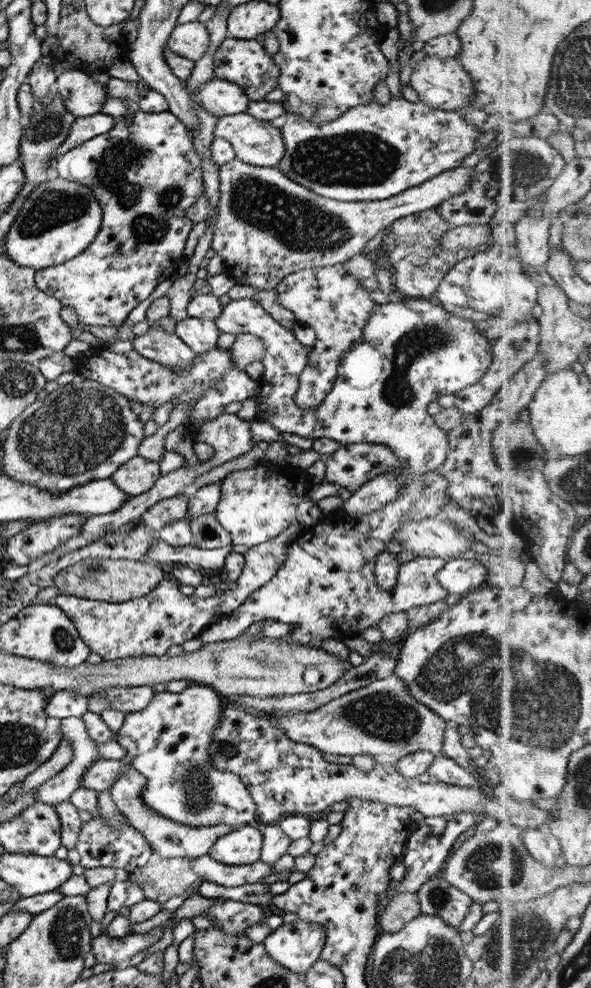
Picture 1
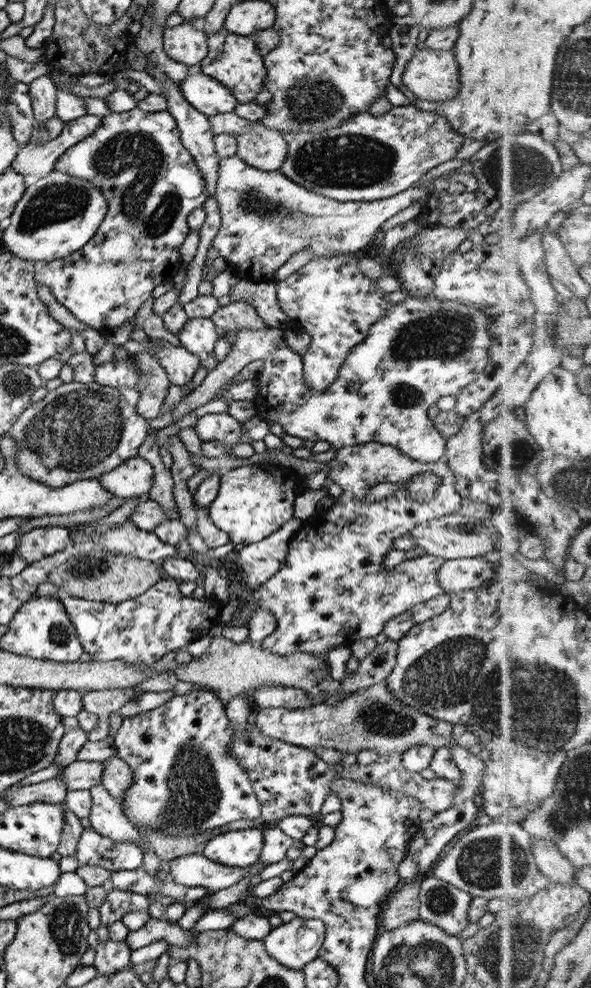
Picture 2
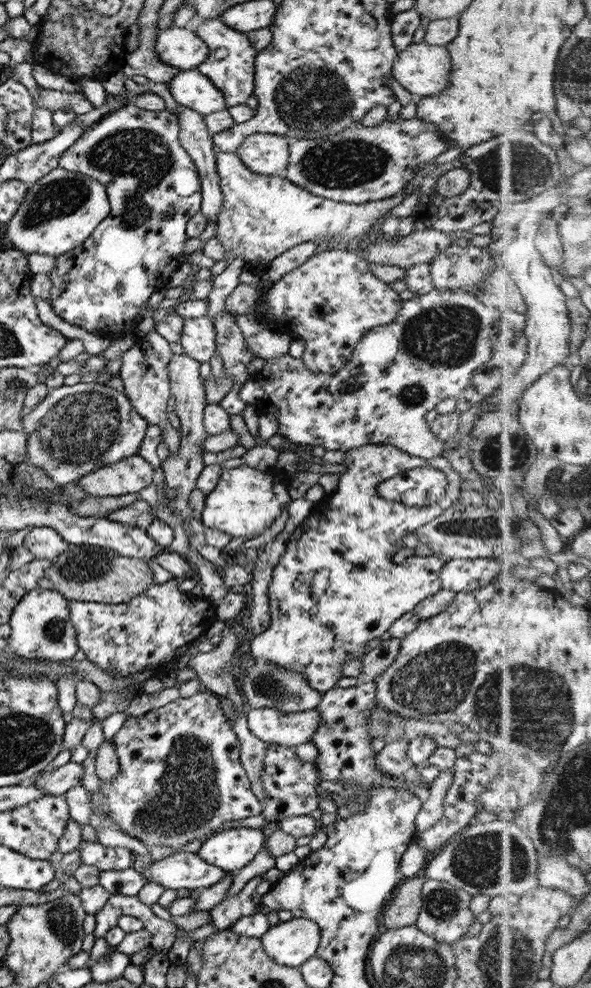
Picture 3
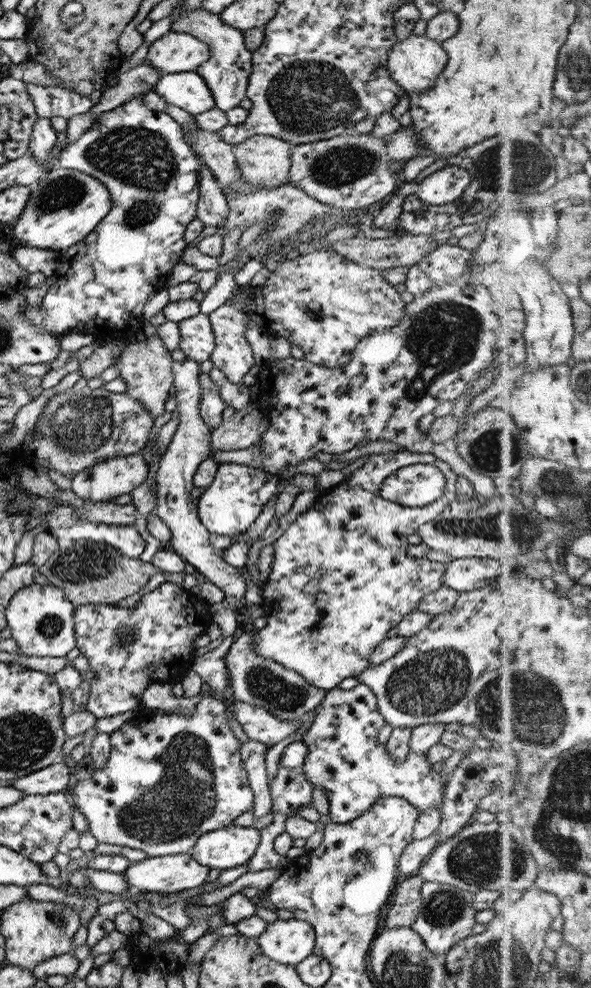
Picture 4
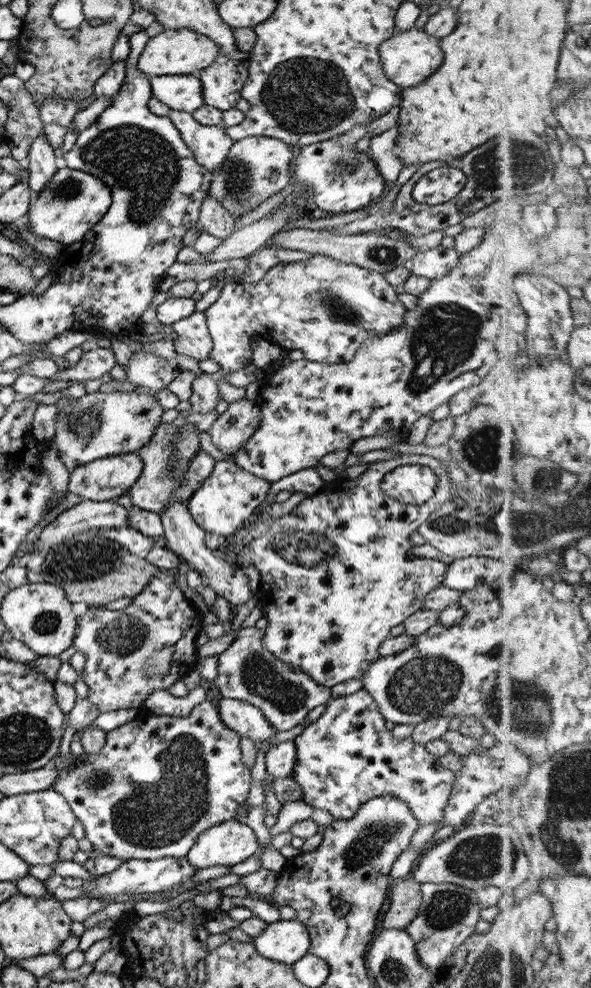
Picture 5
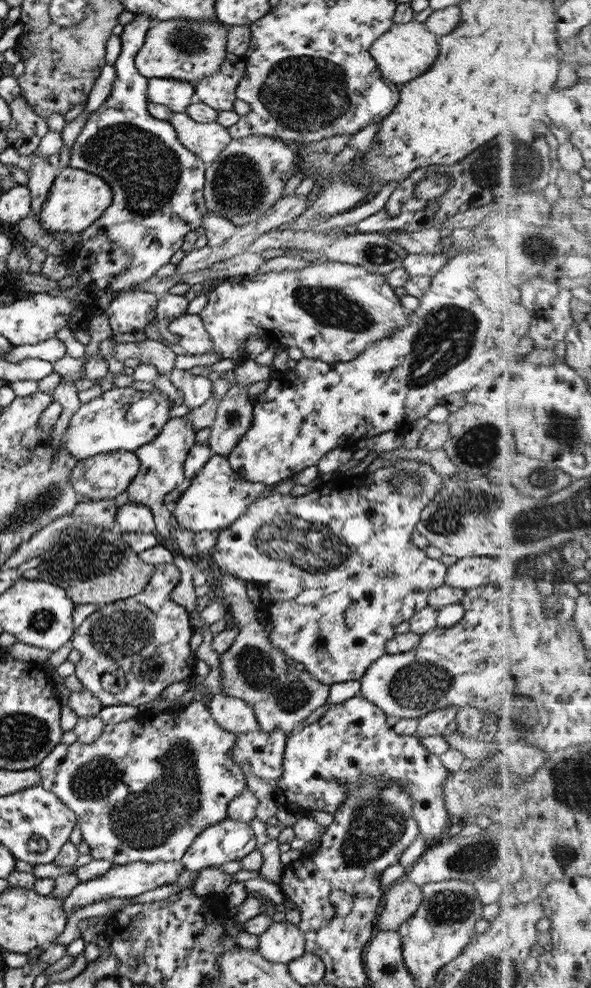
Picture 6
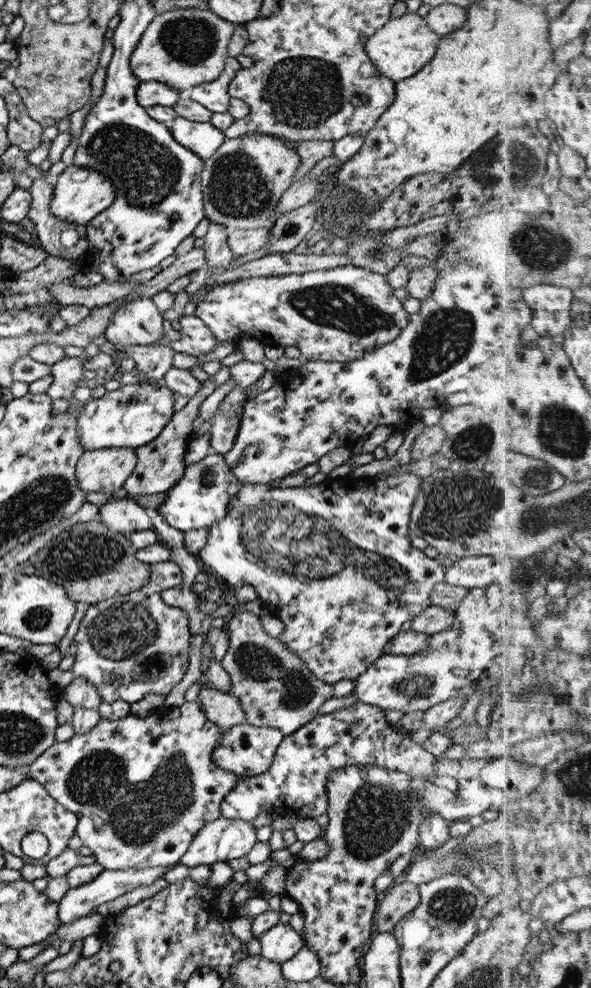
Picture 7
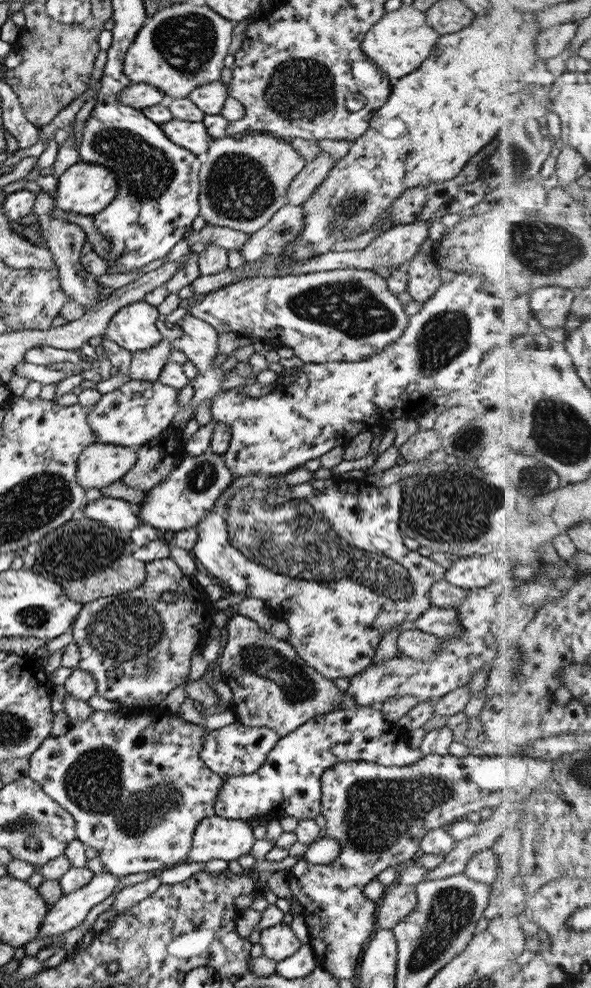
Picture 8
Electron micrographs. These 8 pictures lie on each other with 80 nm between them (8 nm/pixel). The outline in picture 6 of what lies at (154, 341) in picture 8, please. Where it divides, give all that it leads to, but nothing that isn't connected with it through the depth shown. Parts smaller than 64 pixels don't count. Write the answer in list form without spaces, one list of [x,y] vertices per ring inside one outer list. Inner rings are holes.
[[[138,12],[123,25],[122,32],[118,35],[121,50],[112,64],[114,79],[109,94],[93,112],[88,114],[75,142],[69,148],[68,166],[83,169],[85,172],[101,177],[101,180],[104,180],[112,190],[112,201],[89,227],[81,232],[79,245],[72,244],[73,250],[66,254],[65,261],[71,268],[69,277],[77,279],[78,284],[62,291],[71,295],[79,292],[89,294],[89,292],[95,292],[95,289],[111,292],[113,299],[109,301],[109,305],[103,311],[90,311],[89,317],[92,314],[105,314],[112,335],[129,332],[138,336],[139,332],[144,333],[145,324],[157,320],[154,311],[158,296],[133,287],[151,278],[161,266],[169,264],[174,252],[180,250],[185,234],[195,231],[200,226],[203,214],[207,211],[202,193],[205,165],[178,141],[168,121],[153,118],[146,109],[147,79],[136,71],[134,56],[143,46],[151,19],[148,14]]]

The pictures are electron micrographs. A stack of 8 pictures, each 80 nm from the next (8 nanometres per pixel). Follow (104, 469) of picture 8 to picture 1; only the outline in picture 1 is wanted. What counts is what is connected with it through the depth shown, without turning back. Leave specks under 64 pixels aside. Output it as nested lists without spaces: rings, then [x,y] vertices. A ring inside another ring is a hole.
[[[135,455],[124,462],[109,478],[129,497],[147,492],[160,477],[158,463]]]

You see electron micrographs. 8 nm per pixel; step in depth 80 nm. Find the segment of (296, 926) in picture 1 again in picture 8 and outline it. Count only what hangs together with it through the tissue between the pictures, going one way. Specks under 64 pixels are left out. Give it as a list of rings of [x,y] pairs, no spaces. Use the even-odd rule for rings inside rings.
[[[282,923],[260,931],[258,943],[262,948],[262,955],[275,963],[291,956],[302,945],[293,935],[289,925]]]

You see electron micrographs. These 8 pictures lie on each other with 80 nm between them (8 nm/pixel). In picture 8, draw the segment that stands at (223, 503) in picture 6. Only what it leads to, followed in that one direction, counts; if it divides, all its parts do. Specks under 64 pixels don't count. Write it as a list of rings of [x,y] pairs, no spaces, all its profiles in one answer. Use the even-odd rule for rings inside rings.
[[[205,452],[199,456],[182,454],[172,471],[153,488],[144,492],[144,499],[139,506],[135,506],[137,517],[141,525],[157,530],[177,532],[187,528],[194,528],[210,511],[214,500],[225,492],[230,485],[233,475],[223,464],[222,455]]]

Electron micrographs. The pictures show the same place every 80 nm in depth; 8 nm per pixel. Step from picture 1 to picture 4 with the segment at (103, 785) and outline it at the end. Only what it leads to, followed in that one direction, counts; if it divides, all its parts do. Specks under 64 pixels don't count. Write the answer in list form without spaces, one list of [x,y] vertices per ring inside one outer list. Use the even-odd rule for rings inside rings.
[[[58,760],[46,768],[11,782],[11,787],[23,795],[47,795],[65,792],[68,782],[69,770]]]

